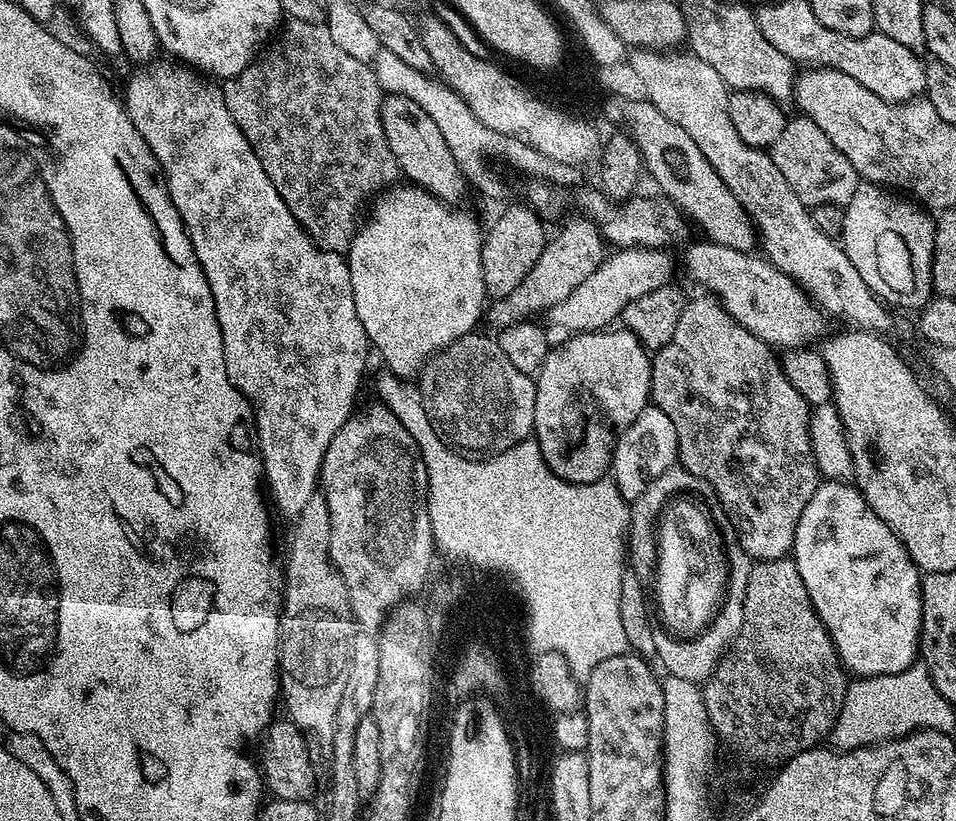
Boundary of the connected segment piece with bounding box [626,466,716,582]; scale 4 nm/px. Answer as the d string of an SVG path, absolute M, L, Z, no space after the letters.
M672 467L646 486L646 490L631 501L628 510L628 538L626 541L626 564L636 577L645 582L651 581L656 575L657 525L665 505L673 498L695 498L701 505L707 504L716 497L710 494L710 482L690 474L685 468Z

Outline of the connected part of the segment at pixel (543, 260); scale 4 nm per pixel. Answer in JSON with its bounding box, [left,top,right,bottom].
[486,218,606,329]

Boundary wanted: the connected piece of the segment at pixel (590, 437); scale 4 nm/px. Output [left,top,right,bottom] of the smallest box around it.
[532,326,652,484]

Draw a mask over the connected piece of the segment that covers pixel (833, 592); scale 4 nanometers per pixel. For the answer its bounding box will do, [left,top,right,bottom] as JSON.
[791,480,922,677]

